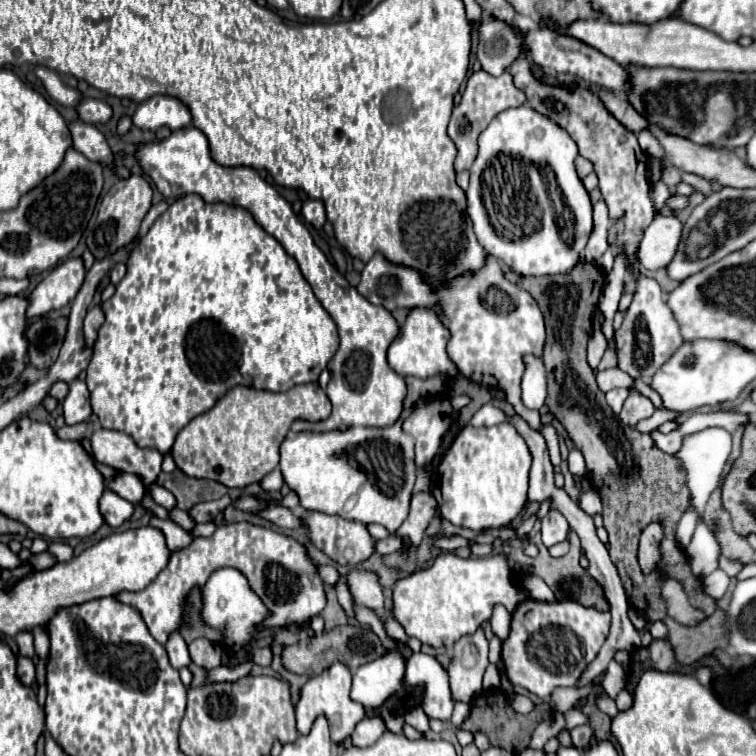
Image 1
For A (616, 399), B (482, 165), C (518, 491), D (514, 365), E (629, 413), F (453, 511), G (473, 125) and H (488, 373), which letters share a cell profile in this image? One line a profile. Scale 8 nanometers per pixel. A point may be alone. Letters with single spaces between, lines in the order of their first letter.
A
B
C F
D H
E
G

